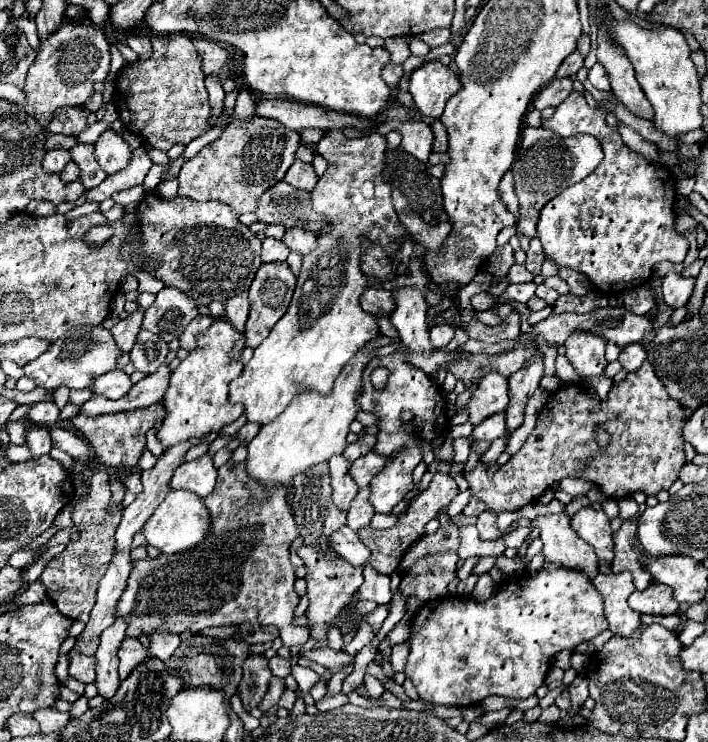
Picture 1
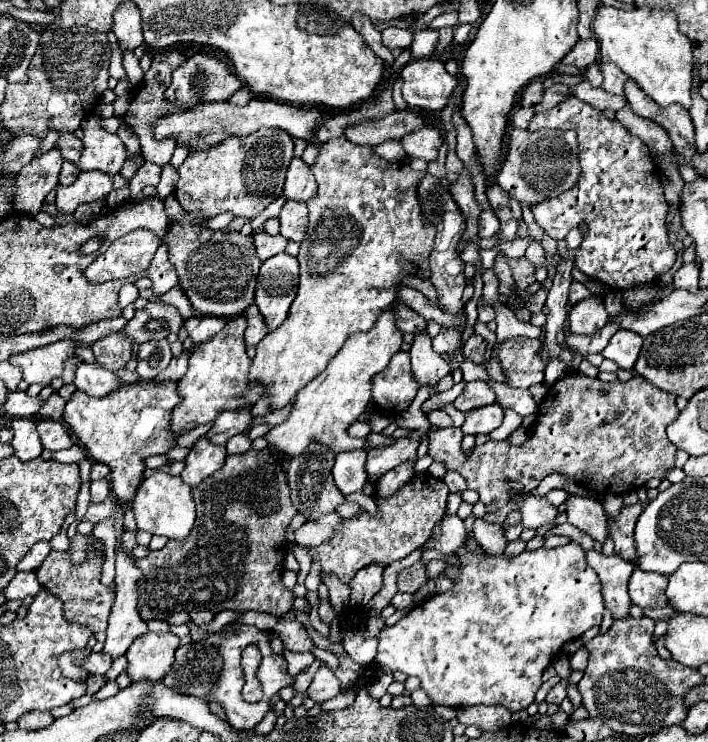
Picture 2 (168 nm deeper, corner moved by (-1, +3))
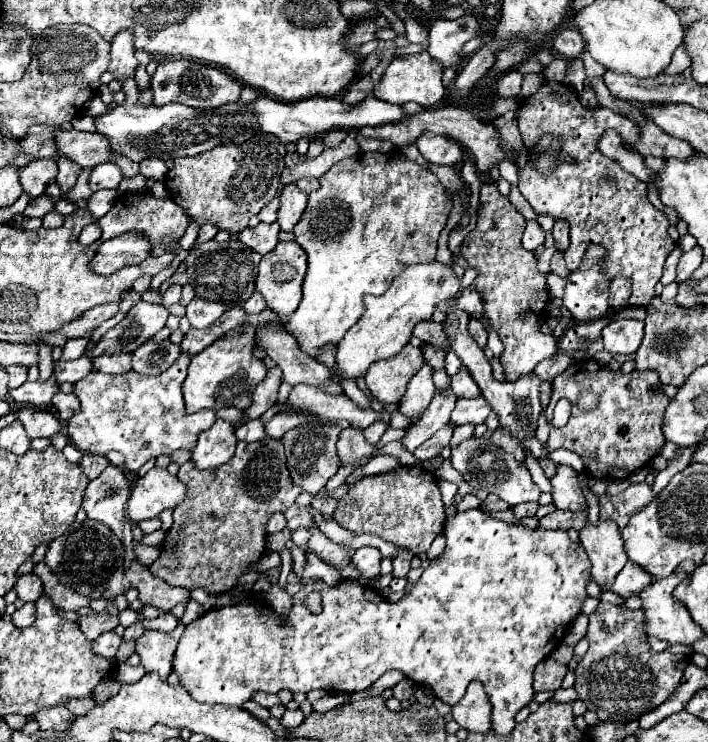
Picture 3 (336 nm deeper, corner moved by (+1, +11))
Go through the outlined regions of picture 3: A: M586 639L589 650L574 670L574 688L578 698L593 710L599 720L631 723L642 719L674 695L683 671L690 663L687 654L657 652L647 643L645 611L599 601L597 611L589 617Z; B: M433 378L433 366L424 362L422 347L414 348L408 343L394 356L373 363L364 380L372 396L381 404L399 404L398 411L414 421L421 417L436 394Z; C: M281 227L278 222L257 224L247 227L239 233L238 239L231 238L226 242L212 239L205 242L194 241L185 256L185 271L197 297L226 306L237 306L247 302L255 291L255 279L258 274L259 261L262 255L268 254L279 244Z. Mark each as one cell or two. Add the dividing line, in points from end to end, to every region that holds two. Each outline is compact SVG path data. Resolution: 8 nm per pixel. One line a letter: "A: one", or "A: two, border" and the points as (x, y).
A: one
B: two, border (424, 362), (408, 380), (405, 391), (398, 403)
C: two, border (238, 239), (250, 247), (262, 254)

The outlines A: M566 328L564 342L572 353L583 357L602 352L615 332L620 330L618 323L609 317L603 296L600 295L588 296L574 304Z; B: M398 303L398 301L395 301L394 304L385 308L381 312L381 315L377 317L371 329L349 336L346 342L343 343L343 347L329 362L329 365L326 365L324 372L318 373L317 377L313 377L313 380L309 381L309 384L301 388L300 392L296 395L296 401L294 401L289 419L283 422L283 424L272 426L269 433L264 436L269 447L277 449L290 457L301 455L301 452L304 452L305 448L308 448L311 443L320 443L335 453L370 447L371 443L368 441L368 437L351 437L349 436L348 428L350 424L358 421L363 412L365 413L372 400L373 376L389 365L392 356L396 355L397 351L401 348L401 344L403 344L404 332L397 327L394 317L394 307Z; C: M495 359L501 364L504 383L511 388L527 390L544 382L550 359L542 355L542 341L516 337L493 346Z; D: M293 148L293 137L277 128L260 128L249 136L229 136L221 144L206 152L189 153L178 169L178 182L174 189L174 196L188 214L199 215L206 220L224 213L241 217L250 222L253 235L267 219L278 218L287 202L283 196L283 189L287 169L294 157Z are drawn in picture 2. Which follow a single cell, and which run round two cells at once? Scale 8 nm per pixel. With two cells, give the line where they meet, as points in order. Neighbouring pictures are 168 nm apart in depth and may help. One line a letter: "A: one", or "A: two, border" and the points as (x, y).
A: two, border (611, 320), (593, 335), (572, 333), (567, 330)
B: one
C: one
D: two, border (282, 196), (279, 195), (249, 221)

